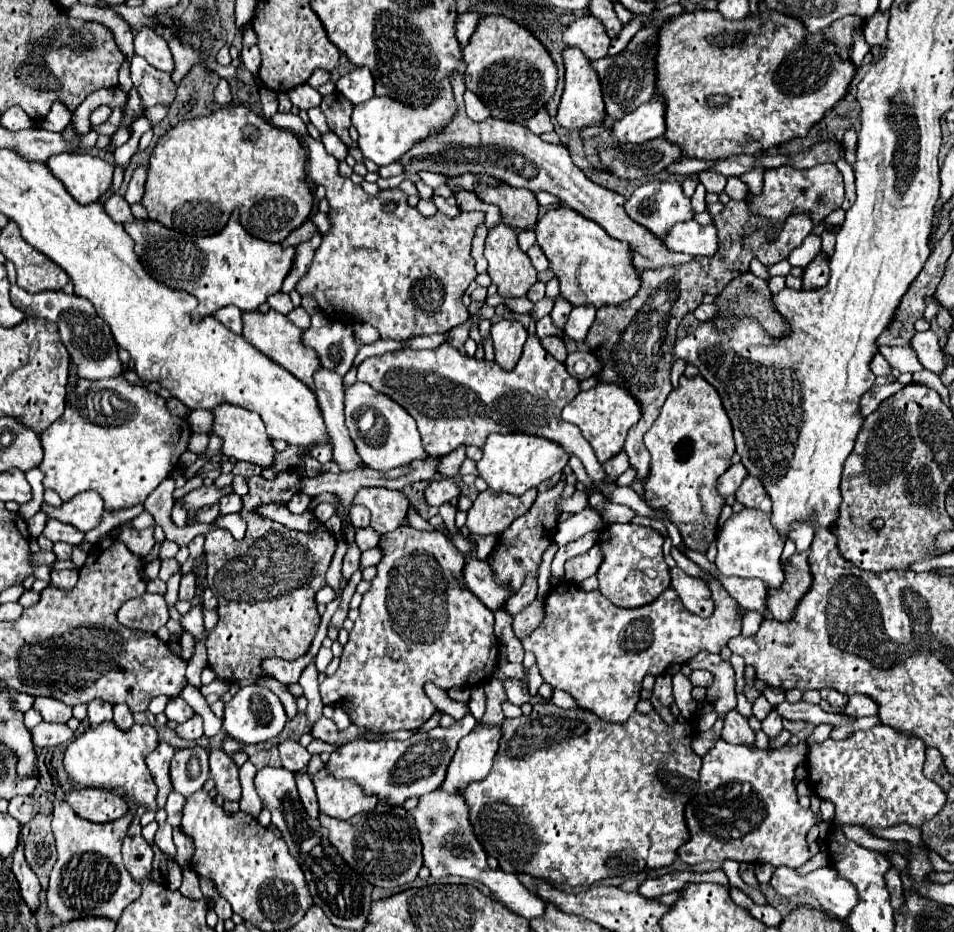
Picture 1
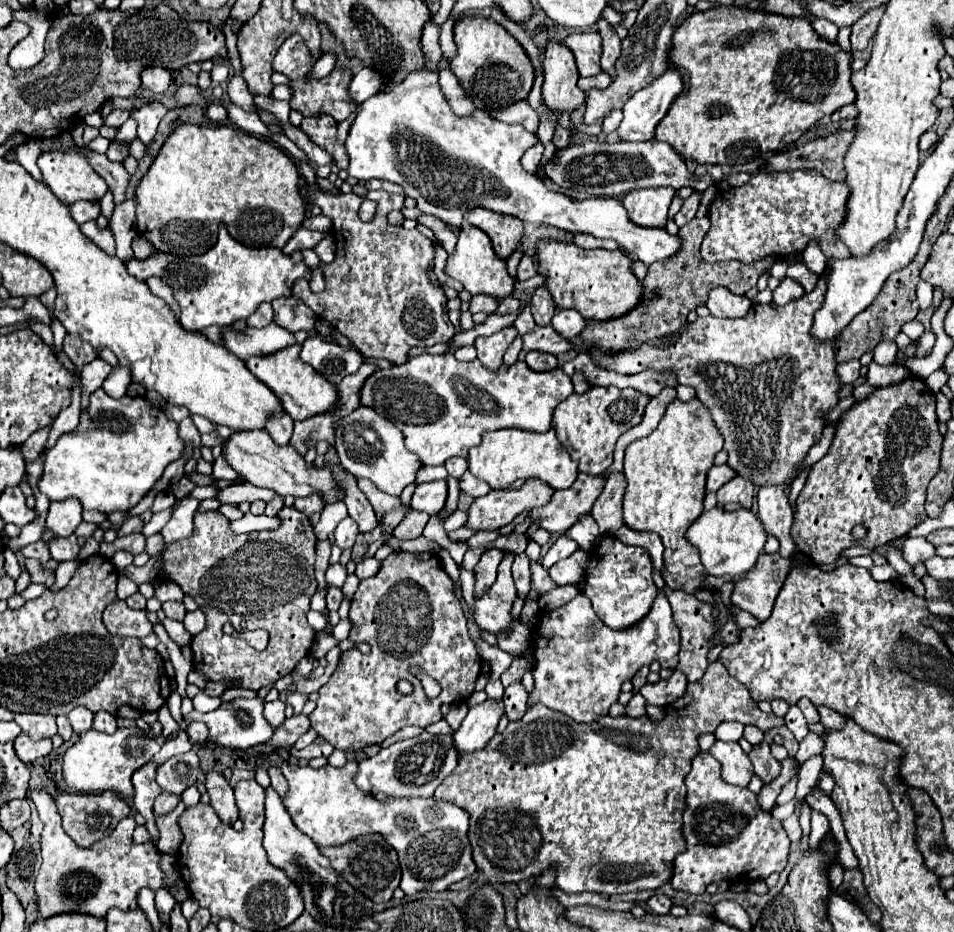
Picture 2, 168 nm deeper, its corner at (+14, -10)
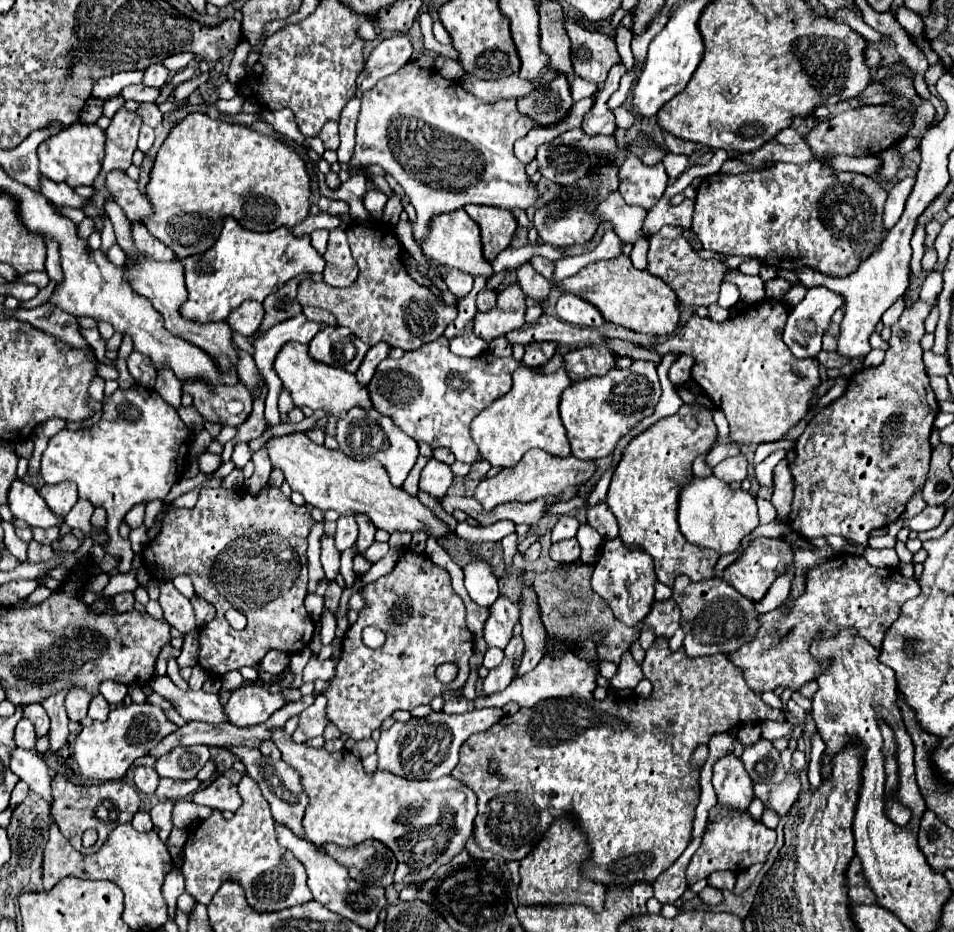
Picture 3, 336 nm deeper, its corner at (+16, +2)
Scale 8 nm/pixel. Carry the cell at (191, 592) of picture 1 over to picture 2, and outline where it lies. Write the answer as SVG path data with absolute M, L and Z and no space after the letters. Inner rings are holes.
M176 600L164 602L164 604L162 604L162 610L164 610L166 618L178 620L178 622L182 622L182 620L184 620L184 614L186 614L186 608L184 608L184 604L182 604L182 602L176 602Z

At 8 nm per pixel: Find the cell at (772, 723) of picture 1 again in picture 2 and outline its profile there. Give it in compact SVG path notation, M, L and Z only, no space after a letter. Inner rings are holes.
M760 742L752 748L752 752L748 754L752 766L754 766L754 774L764 782L770 784L778 778L780 774L780 762L770 754L770 746L768 742Z

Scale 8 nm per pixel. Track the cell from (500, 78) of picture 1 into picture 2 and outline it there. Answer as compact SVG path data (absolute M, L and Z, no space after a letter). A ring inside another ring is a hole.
M484 16L458 18L454 24L454 42L458 46L458 56L450 62L450 68L476 108L502 108L528 98L534 84L530 58L496 20Z

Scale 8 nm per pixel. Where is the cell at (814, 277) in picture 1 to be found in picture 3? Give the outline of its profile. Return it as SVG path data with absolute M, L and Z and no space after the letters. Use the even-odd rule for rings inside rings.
M774 278L766 282L766 296L770 296L770 300L782 300L782 296L790 290L790 282L784 278Z

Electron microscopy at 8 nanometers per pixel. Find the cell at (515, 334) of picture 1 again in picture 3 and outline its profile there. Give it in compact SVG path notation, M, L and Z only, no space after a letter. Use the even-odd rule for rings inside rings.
M518 284L502 290L498 294L498 304L490 312L478 312L474 318L474 334L486 340L488 344L516 328L524 326L524 298L526 294Z

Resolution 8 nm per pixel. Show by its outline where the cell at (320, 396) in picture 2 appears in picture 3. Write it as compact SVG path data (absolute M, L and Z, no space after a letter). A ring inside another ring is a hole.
M284 344L284 348L278 352L274 360L274 372L280 376L284 388L290 392L294 406L298 408L312 408L312 410L324 410L330 412L332 416L340 418L348 408L362 406L362 408L372 408L368 400L368 390L358 384L354 374L348 374L340 368L332 368L328 364L316 362L310 358L308 348L304 344Z

